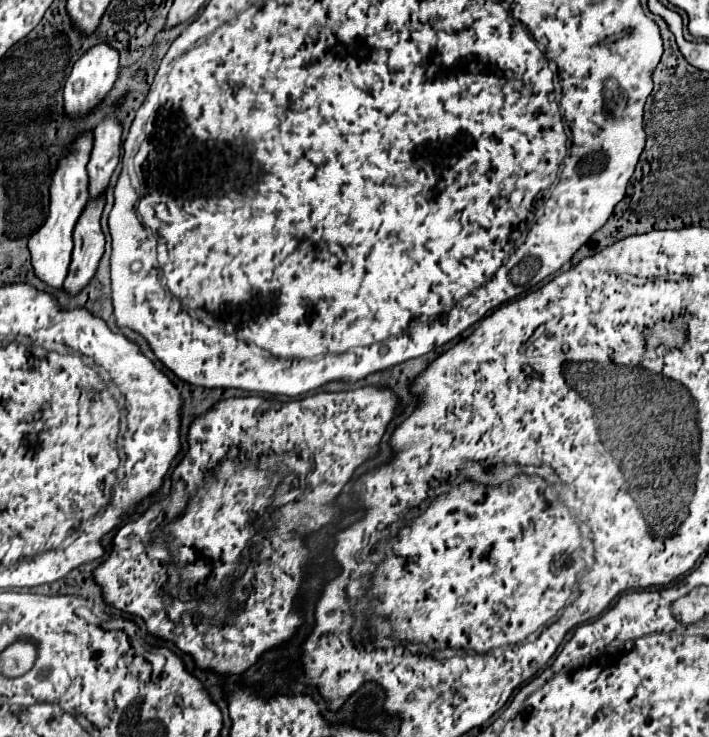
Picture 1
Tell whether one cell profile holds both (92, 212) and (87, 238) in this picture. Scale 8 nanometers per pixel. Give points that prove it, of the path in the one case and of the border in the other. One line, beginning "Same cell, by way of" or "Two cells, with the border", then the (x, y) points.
Same cell, by way of (86, 225)

